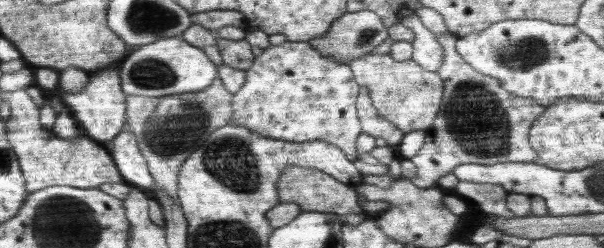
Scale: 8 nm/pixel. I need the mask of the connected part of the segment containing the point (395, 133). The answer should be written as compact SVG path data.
M365 89L360 90L361 92L357 97L357 115L361 124L361 131L376 138L384 138L388 146L400 144L404 132L381 117L374 108L370 97L368 97L367 91Z

